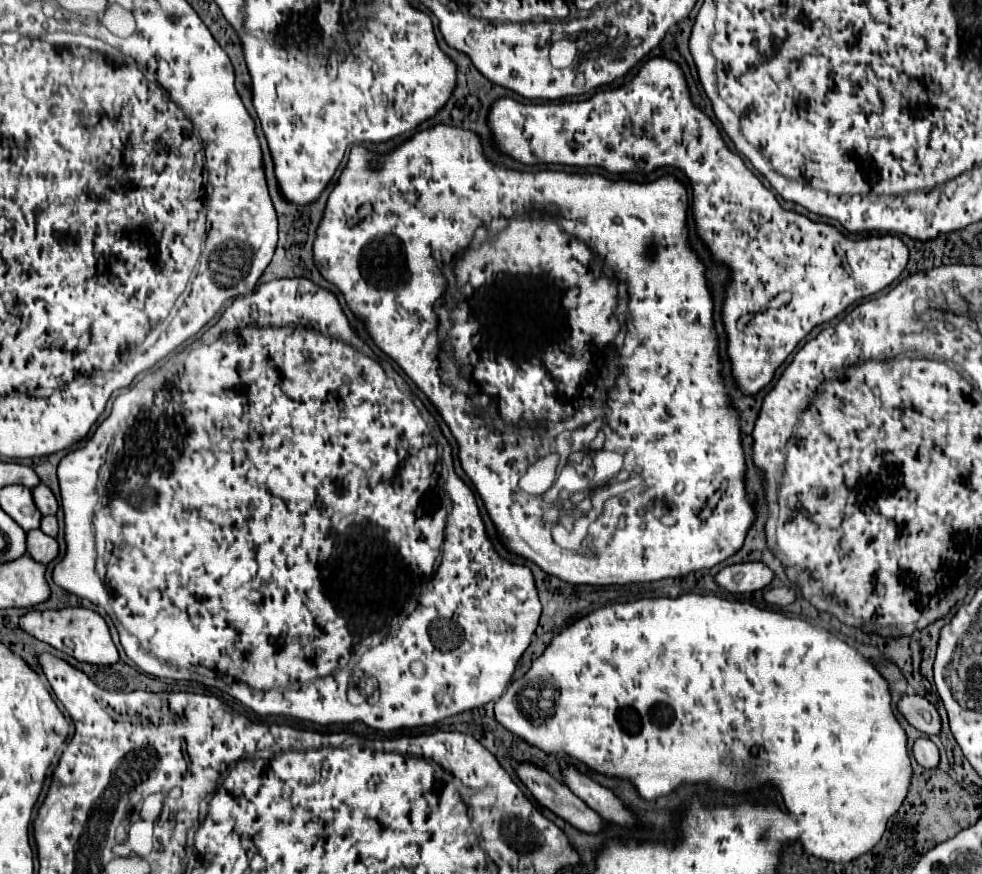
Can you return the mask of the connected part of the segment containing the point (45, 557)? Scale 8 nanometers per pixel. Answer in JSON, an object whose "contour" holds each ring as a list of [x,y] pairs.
{"contour":[[[41,530],[27,532],[27,552],[33,560],[49,564],[59,556],[59,544],[55,538],[43,534]]]}

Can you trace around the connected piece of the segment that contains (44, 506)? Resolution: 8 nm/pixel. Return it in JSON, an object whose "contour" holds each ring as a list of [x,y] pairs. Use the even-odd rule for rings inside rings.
{"contour":[[[45,484],[33,488],[33,498],[35,498],[35,504],[39,506],[39,510],[41,510],[43,516],[57,514],[57,508],[59,508],[57,506],[57,500],[53,498],[53,492]]]}

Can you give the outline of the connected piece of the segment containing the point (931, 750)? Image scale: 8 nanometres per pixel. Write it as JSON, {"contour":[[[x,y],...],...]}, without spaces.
{"contour":[[[923,736],[915,742],[913,754],[915,754],[915,760],[923,768],[937,768],[937,764],[939,764],[939,750],[927,736]]]}

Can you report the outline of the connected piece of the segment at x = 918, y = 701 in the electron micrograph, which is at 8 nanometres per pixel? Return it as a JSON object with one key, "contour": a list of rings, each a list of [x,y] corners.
{"contour":[[[907,694],[899,700],[899,712],[909,720],[911,726],[915,726],[919,732],[927,736],[939,736],[941,734],[941,716],[937,708],[917,694]]]}

